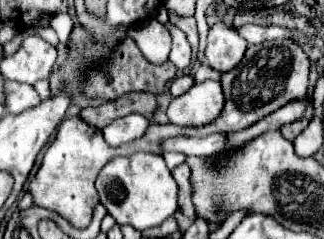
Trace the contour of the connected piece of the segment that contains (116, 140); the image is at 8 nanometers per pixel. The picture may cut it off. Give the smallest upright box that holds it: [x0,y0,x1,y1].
[102,114,150,146]

